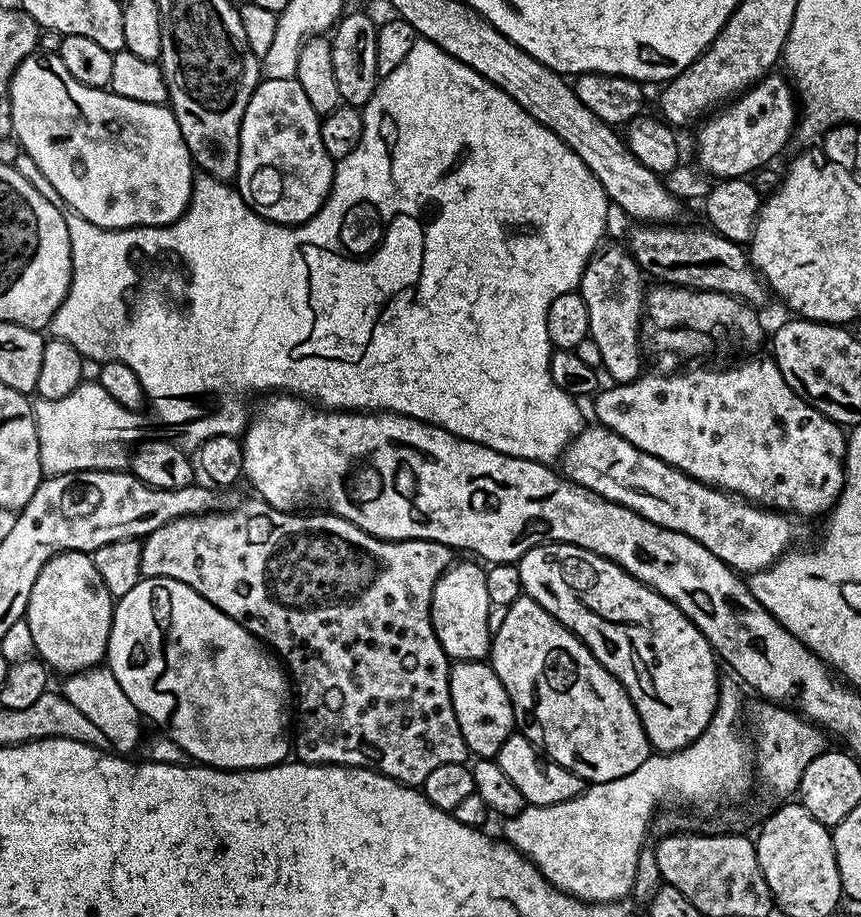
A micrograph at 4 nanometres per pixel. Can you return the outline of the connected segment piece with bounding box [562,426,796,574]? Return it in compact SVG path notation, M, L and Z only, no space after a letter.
M585 427L574 440L568 441L562 457L562 474L567 480L574 481L587 492L593 492L610 502L642 514L642 518L658 526L678 530L694 538L694 542L702 542L702 546L706 546L710 554L718 554L722 562L726 562L735 572L741 574L761 572L764 568L769 568L779 556L783 556L793 547L792 539L796 536L796 528L792 525L791 515L770 508L761 508L759 504L745 500L743 496L734 496L722 488L711 488L700 480L690 478L674 466L638 450L638 446L626 442L626 438L622 438L609 428L595 427Z

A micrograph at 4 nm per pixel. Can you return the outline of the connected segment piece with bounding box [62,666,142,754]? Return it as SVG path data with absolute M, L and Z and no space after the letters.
M107 666L87 668L85 672L74 672L65 675L63 680L63 696L73 706L78 706L78 710L82 710L82 714L86 714L86 718L90 718L90 722L94 722L94 726L102 730L102 734L106 734L111 751L117 754L132 754L128 752L134 751L135 748L137 751L141 747L140 711L136 709L134 702L130 702L130 698L126 698L122 686L118 686L114 674Z

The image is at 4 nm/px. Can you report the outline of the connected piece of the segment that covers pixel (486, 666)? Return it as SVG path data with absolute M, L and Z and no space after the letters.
M461 660L451 665L450 698L454 702L454 714L458 718L458 730L466 742L469 753L476 758L495 758L502 750L502 742L513 735L516 715L506 694L506 686L498 678L491 663L484 660Z

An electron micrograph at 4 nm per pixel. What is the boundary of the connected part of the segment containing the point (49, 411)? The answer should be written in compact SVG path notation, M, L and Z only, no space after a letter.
M81 382L66 398L57 400L37 399L32 406L36 416L36 429L40 443L40 461L48 476L57 476L63 472L89 472L106 470L118 472L127 469L130 464L130 446L141 439L140 420L131 408L122 406L102 390L99 382Z

